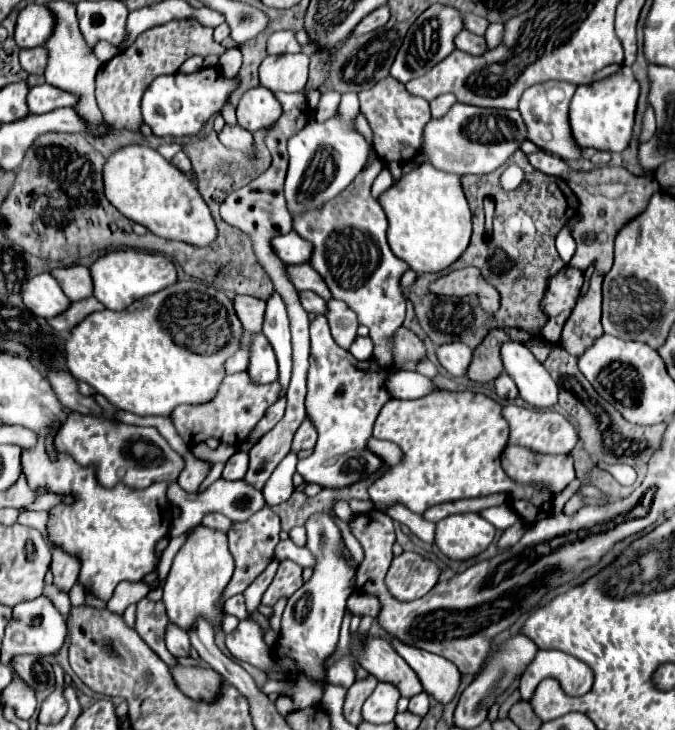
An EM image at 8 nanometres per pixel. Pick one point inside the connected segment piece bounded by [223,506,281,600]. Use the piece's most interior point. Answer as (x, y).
(252, 542)

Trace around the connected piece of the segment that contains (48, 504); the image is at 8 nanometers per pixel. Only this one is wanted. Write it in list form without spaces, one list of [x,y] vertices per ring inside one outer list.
[[[43,494],[43,496],[39,496],[31,506],[27,506],[28,511],[48,511],[51,508],[55,508],[57,504],[61,504],[61,502],[65,502],[65,504],[71,504],[73,502],[73,496],[71,494]]]

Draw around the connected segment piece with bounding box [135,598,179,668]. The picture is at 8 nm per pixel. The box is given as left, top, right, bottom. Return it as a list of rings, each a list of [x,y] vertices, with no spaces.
[[[141,598],[137,602],[137,620],[135,620],[135,630],[139,636],[147,642],[147,646],[169,666],[175,668],[179,666],[179,660],[167,650],[163,634],[169,624],[169,618],[165,614],[163,602],[153,602],[149,598]]]

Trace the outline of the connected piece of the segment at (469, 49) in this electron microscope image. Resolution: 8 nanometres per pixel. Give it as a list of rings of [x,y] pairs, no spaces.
[[[463,30],[457,38],[455,38],[455,46],[467,54],[473,54],[473,56],[481,56],[485,54],[489,48],[485,44],[485,38],[483,36],[477,36],[477,34],[471,34],[469,30]]]

